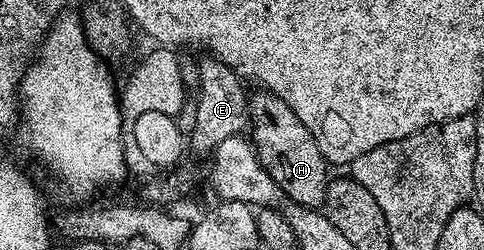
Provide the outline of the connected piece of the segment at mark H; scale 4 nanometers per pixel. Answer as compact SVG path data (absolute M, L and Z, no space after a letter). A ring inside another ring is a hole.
M254 92L258 93L249 94L248 133L259 163L282 188L289 200L310 209L325 206L328 162L320 147L316 147L316 139L312 139L308 127L304 127L304 123L296 119L296 113L275 93Z

